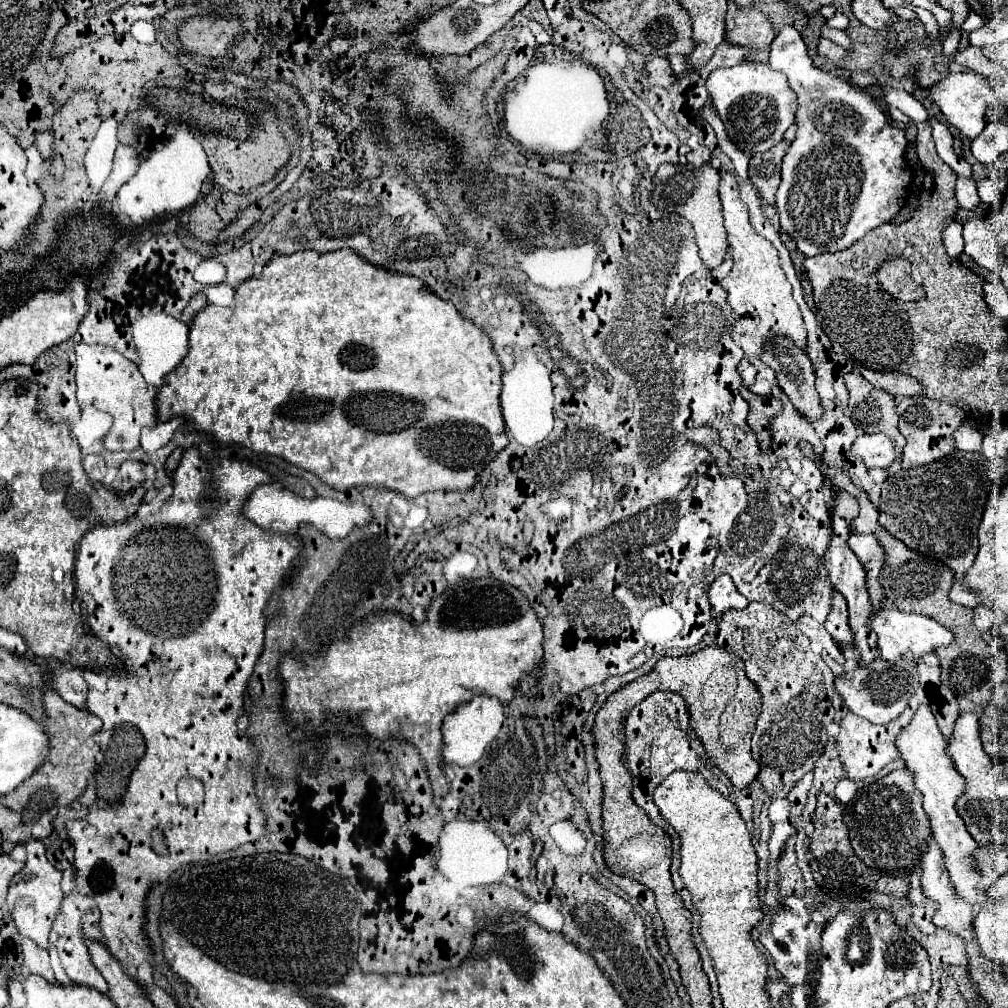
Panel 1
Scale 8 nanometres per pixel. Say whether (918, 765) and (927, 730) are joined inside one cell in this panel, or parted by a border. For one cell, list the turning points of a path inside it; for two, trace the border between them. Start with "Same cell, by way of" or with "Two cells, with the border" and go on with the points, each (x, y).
Same cell, by way of (921, 746)

